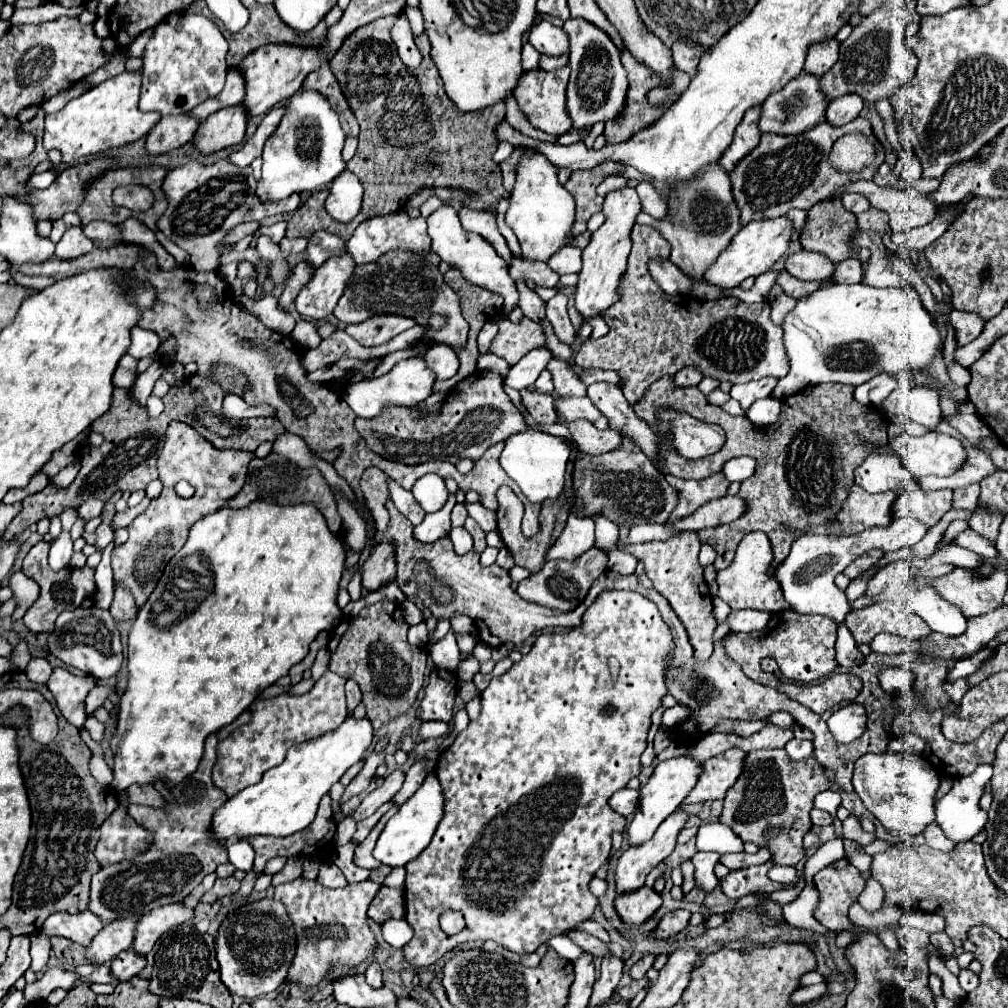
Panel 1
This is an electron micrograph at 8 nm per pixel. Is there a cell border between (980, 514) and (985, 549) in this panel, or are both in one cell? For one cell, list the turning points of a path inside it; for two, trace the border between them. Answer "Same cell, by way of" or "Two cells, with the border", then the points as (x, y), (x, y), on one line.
Two cells, with the border (969, 528), (973, 529), (973, 531), (978, 532), (978, 534), (986, 536), (987, 539), (990, 539), (994, 544), (996, 544)

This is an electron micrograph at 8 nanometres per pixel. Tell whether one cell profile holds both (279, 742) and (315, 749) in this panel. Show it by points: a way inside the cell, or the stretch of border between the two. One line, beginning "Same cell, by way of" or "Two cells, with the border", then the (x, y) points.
Two cells, with the border (248, 787), (259, 783), (267, 771), (283, 763), (287, 751), (291, 750), (291, 747), (338, 730), (345, 722), (345, 719), (347, 719), (348, 714)

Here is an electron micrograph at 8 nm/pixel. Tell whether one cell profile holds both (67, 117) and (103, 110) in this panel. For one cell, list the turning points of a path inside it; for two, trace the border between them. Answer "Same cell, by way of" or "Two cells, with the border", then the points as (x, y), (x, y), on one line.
Same cell, by way of (85, 113)

